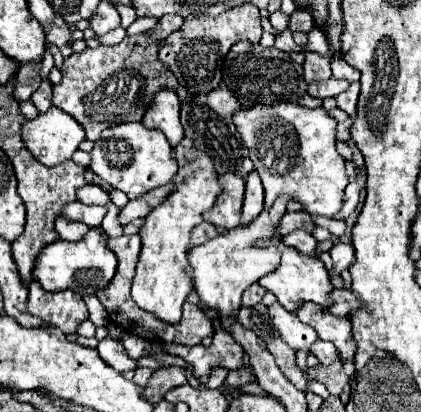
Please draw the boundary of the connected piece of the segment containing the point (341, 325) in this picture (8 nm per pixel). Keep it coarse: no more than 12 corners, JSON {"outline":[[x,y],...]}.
{"outline":[[303,304],[299,320],[335,344],[341,362],[353,360],[349,318]]}

